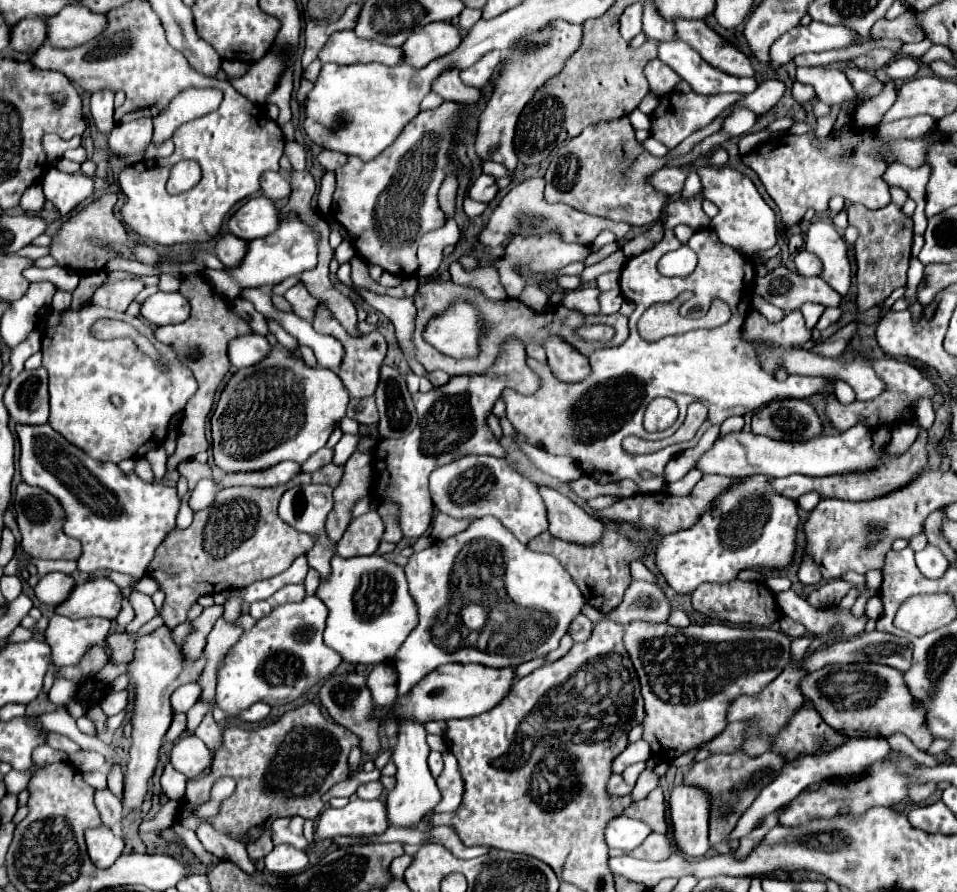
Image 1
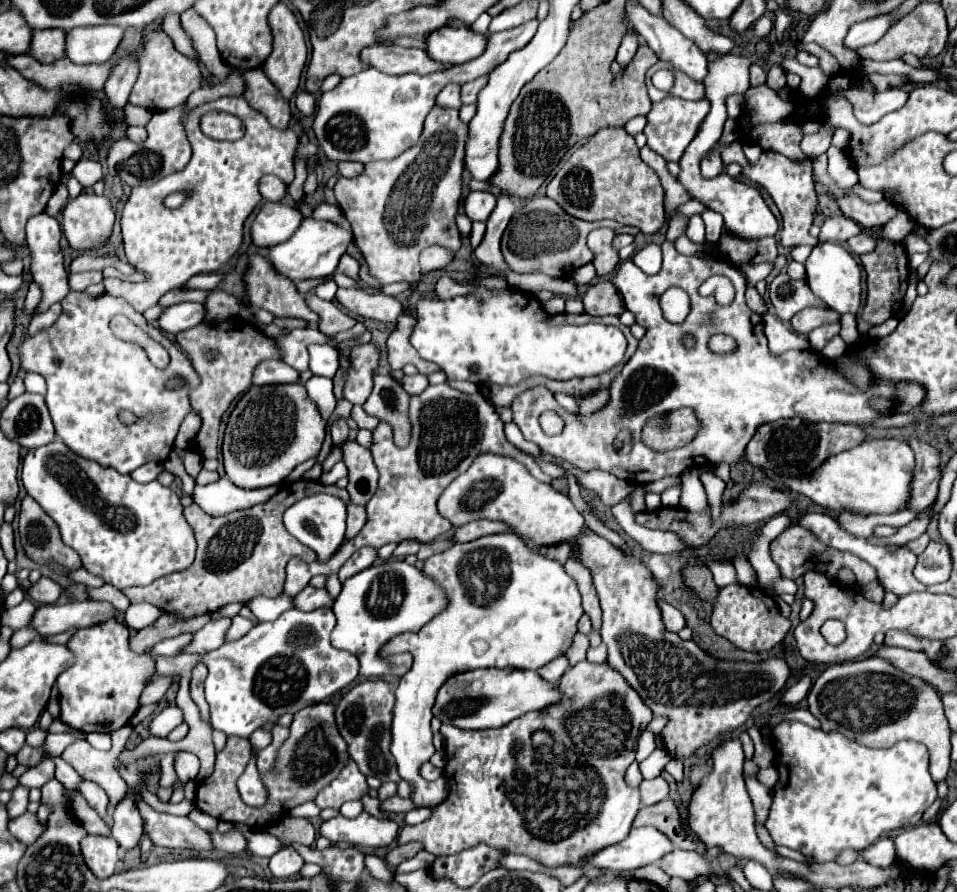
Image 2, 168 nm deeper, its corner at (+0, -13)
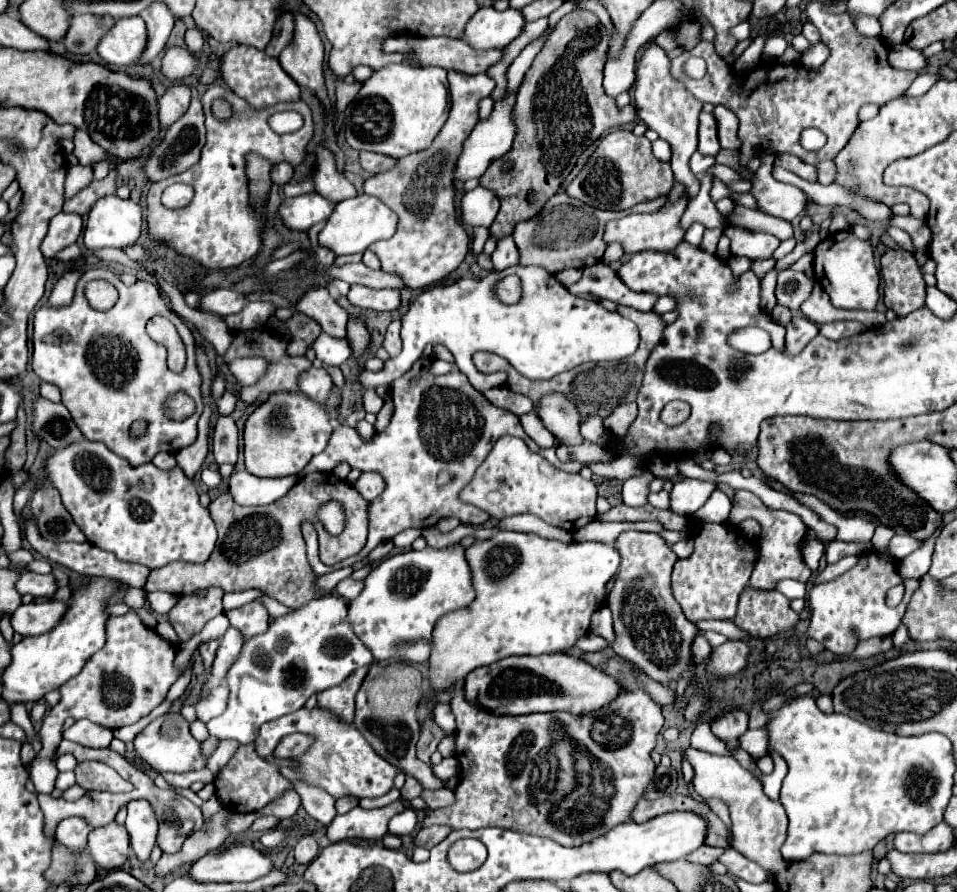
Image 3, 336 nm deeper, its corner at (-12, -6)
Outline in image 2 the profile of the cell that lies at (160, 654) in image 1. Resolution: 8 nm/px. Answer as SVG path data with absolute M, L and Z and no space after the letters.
M123 800L113 812L113 832L111 836L121 848L131 850L139 844L143 836L143 818L133 800Z

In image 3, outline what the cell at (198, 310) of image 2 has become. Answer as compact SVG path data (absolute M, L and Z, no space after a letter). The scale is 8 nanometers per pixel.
M215 289L201 297L199 311L217 313L217 315L231 315L239 313L245 307L245 297L233 289Z

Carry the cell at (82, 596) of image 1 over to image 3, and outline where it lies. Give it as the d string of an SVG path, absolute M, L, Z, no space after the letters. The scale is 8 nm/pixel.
M47 599L43 603L21 605L11 615L11 625L23 637L43 635L57 627L57 623L63 619L67 609L69 609L69 603L59 599Z

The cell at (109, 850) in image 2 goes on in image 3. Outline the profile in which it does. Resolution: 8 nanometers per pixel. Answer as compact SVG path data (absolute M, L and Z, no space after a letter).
M115 821L105 827L97 827L89 833L87 847L93 861L101 869L115 871L127 859L127 849L129 849L127 829L123 825L117 825Z

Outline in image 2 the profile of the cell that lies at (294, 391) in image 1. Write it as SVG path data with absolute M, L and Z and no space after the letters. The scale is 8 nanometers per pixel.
M303 384L253 386L231 412L225 428L225 474L235 486L249 490L281 484L297 464L319 454L325 432L327 422L307 396Z

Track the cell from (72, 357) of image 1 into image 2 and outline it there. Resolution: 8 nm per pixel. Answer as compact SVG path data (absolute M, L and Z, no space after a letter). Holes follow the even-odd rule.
M69 290L61 302L63 312L57 322L37 336L25 336L19 344L21 366L47 380L45 400L57 436L75 454L95 460L101 466L113 466L121 474L131 474L147 462L163 464L173 450L183 418L191 412L189 390L199 384L195 368L165 332L159 326L149 324L125 298L113 298L111 294L91 296L87 292ZM115 314L125 314L161 342L171 354L171 364L165 370L159 370L151 364L141 346L113 336L109 320ZM175 378L185 380L187 386L181 390L167 390L165 384ZM123 410L139 416L139 420L123 424L119 420L119 412Z

